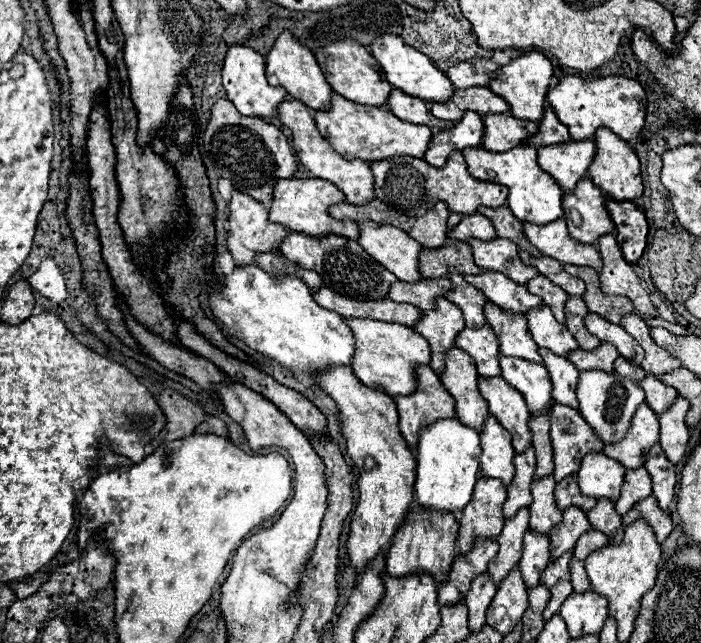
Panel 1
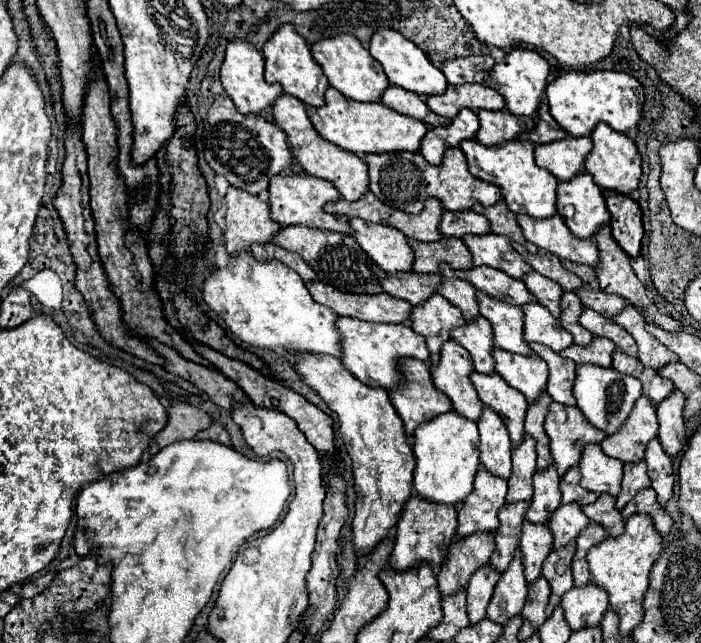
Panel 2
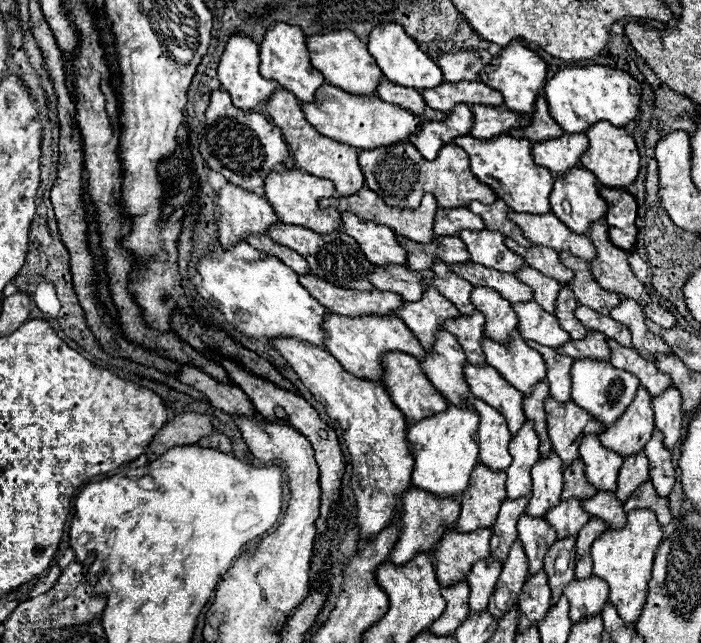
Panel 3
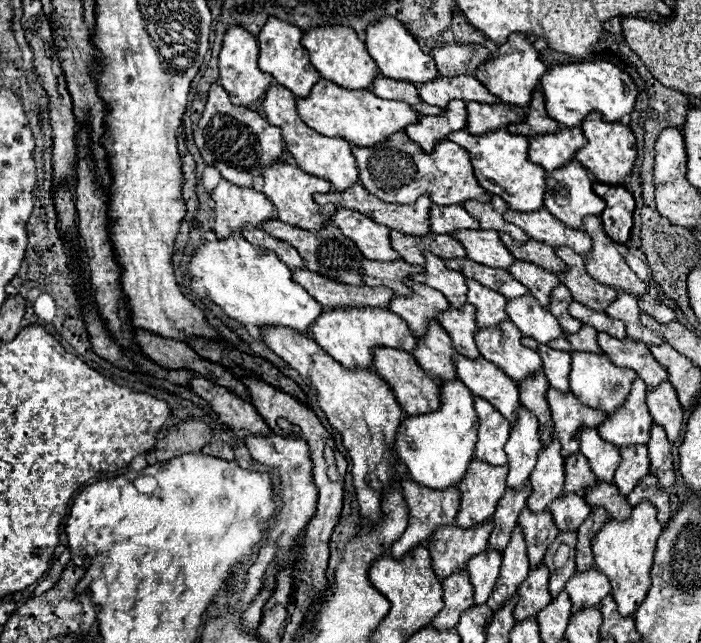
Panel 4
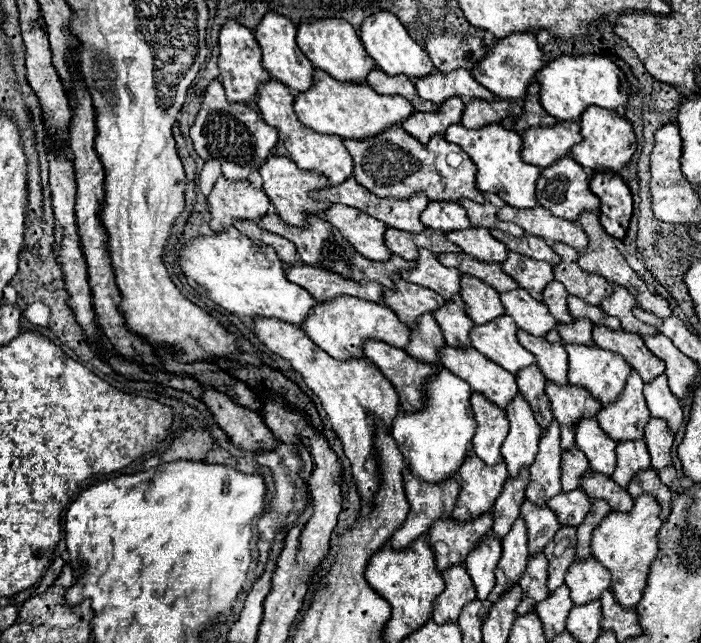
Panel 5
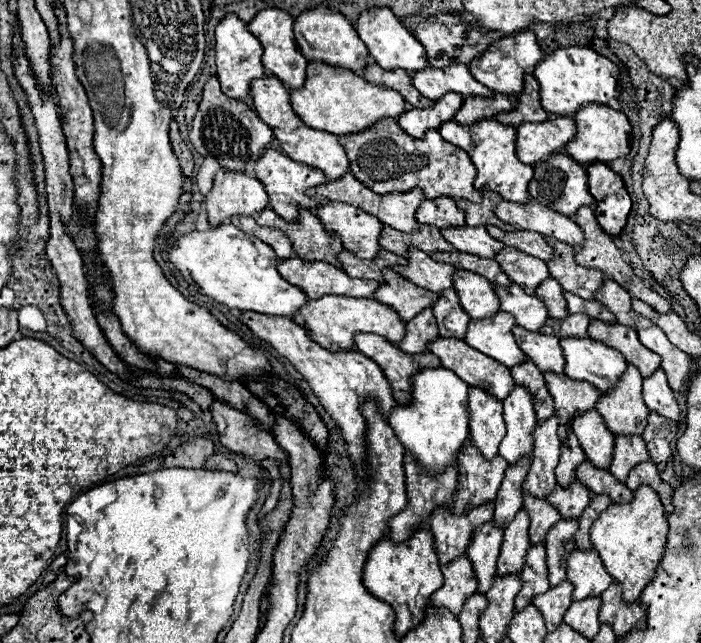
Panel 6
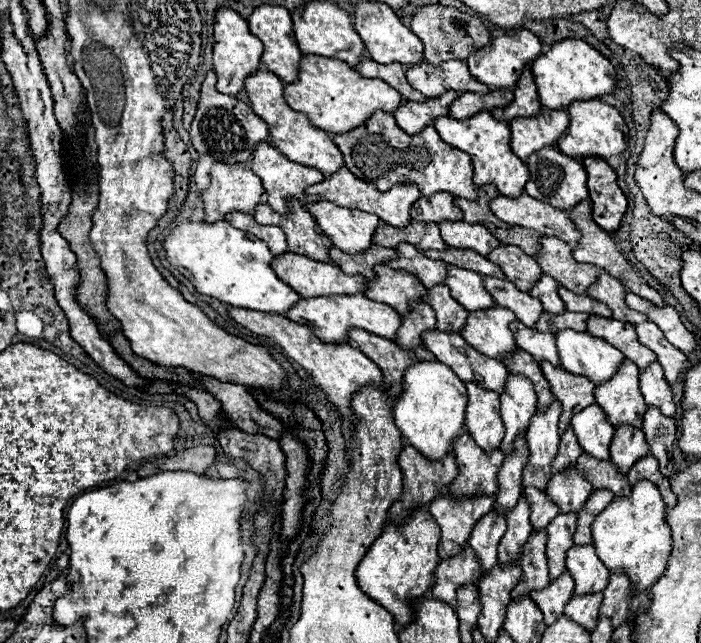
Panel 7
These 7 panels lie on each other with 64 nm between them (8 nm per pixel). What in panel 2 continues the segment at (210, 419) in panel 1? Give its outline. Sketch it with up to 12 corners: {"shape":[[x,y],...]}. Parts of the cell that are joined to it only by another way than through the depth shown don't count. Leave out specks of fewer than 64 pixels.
{"shape":[[220,422],[198,434],[200,440],[216,440],[230,446],[230,436]]}

